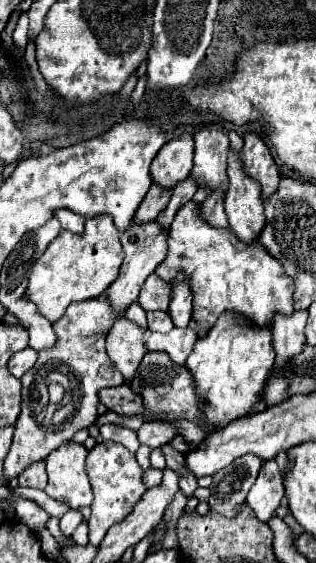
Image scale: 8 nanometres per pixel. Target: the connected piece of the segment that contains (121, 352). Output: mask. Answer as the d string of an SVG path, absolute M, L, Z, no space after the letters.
M118 318L108 332L106 352L116 370L122 372L124 382L130 384L146 354L146 332L126 318Z

